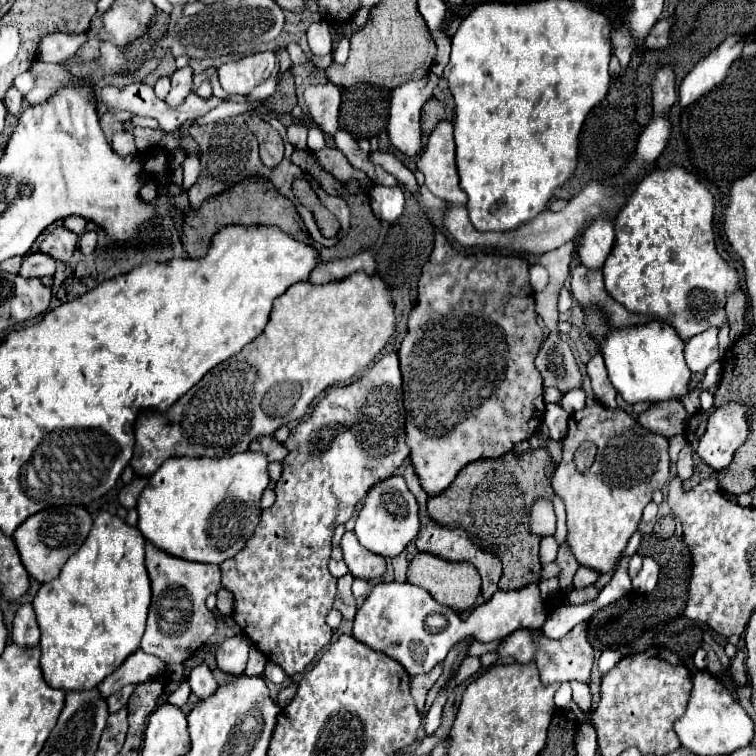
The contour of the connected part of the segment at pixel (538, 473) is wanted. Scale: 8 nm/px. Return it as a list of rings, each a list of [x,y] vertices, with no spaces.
[[[535,449],[531,453],[525,455],[515,455],[515,453],[507,453],[499,459],[477,459],[473,463],[469,463],[467,467],[463,467],[463,471],[459,471],[459,475],[455,477],[455,481],[437,497],[429,497],[429,515],[435,523],[439,525],[453,525],[453,527],[461,527],[465,531],[469,531],[469,537],[473,539],[473,543],[477,543],[481,549],[485,549],[487,553],[493,553],[501,559],[503,563],[503,577],[499,581],[499,589],[503,591],[513,591],[519,587],[525,587],[529,583],[535,583],[541,579],[541,561],[539,561],[539,541],[541,537],[535,537],[529,527],[527,527],[527,515],[531,517],[531,513],[527,513],[531,509],[531,503],[535,499],[549,499],[553,501],[553,489],[551,489],[551,477],[547,477],[545,467],[547,465],[555,465],[551,453],[547,449]]]

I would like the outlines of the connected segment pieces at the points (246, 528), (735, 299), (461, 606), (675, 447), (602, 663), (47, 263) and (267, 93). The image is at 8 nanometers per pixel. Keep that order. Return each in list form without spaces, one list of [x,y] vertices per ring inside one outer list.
[[[251,449],[223,459],[167,459],[139,497],[137,529],[165,553],[219,565],[235,557],[259,525],[259,503],[271,483],[267,467],[267,455]]]
[[[737,291],[727,301],[727,315],[731,321],[731,339],[737,339],[743,333],[743,313],[747,307],[747,297],[743,291]]]
[[[417,553],[413,557],[413,561],[409,563],[409,569],[407,569],[407,581],[417,587],[423,587],[425,591],[431,593],[431,597],[437,603],[443,603],[459,613],[467,611],[475,605],[475,599],[477,599],[479,587],[481,587],[481,577],[471,563],[451,563],[451,561],[439,559],[429,553]]]
[[[675,435],[675,437],[669,437],[669,457],[671,457],[671,479],[675,479],[677,475],[677,455],[683,447],[683,435]]]
[[[603,651],[599,661],[597,661],[597,669],[599,669],[599,675],[605,675],[605,671],[611,671],[611,667],[615,667],[615,663],[619,663],[619,659],[623,659],[623,653],[619,651]]]
[[[39,251],[27,253],[25,261],[21,265],[19,275],[23,277],[45,277],[45,275],[53,275],[55,273],[55,259],[51,259],[49,255],[43,255]]]
[[[269,77],[265,79],[261,85],[257,85],[251,93],[249,93],[249,101],[255,101],[255,99],[269,99],[277,89],[277,79],[275,77]]]

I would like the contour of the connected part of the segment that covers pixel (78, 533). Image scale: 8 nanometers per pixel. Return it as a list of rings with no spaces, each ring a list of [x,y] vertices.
[[[49,507],[25,519],[15,529],[13,539],[17,543],[17,551],[31,579],[39,583],[47,583],[59,577],[63,563],[83,545],[89,529],[91,529],[91,515],[83,507],[57,507],[57,509]]]

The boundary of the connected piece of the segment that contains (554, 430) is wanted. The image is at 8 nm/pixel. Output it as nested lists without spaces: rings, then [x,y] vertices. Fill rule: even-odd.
[[[549,403],[549,405],[547,405],[545,425],[549,427],[551,437],[553,437],[555,441],[561,441],[561,439],[565,437],[567,421],[569,421],[569,415],[567,415],[567,411],[565,411],[561,405],[557,405],[557,403]]]

